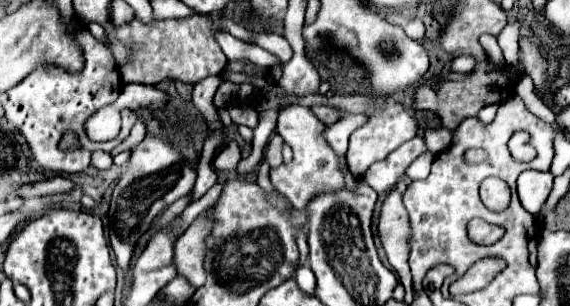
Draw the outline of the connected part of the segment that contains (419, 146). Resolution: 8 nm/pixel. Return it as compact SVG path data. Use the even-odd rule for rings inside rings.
M414 137L412 141L406 141L396 151L392 151L386 159L374 163L368 167L368 171L362 175L362 179L376 191L376 193L388 193L396 187L400 179L404 179L408 165L426 151L424 139Z

